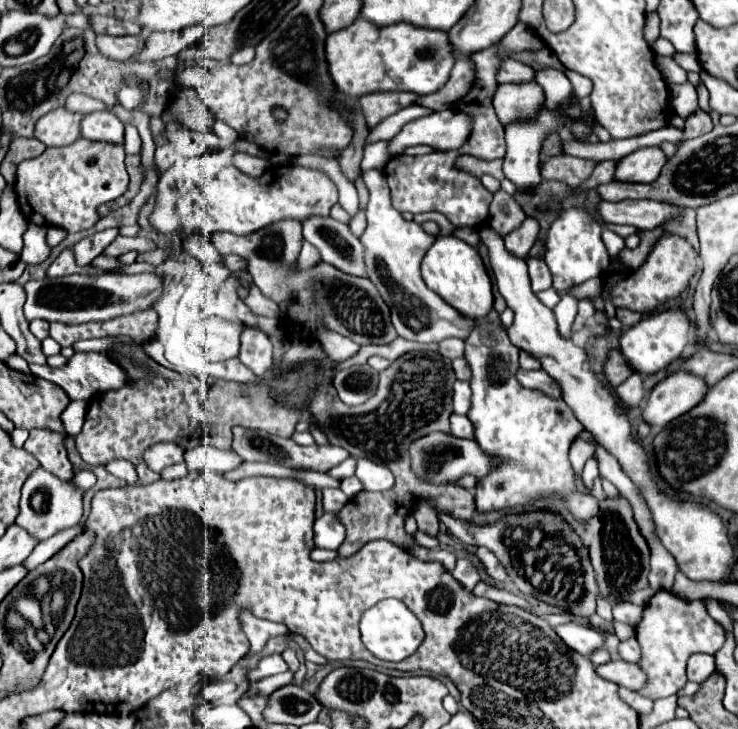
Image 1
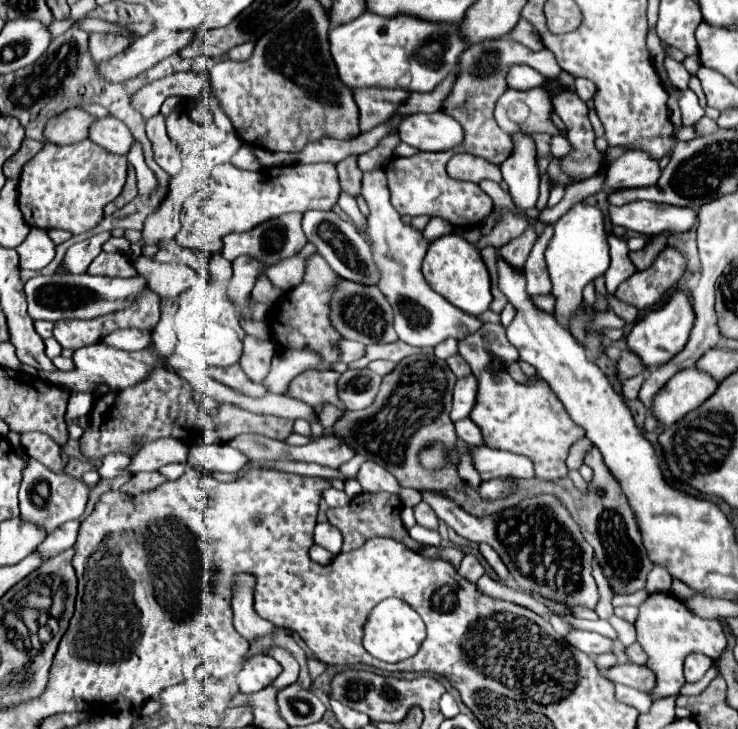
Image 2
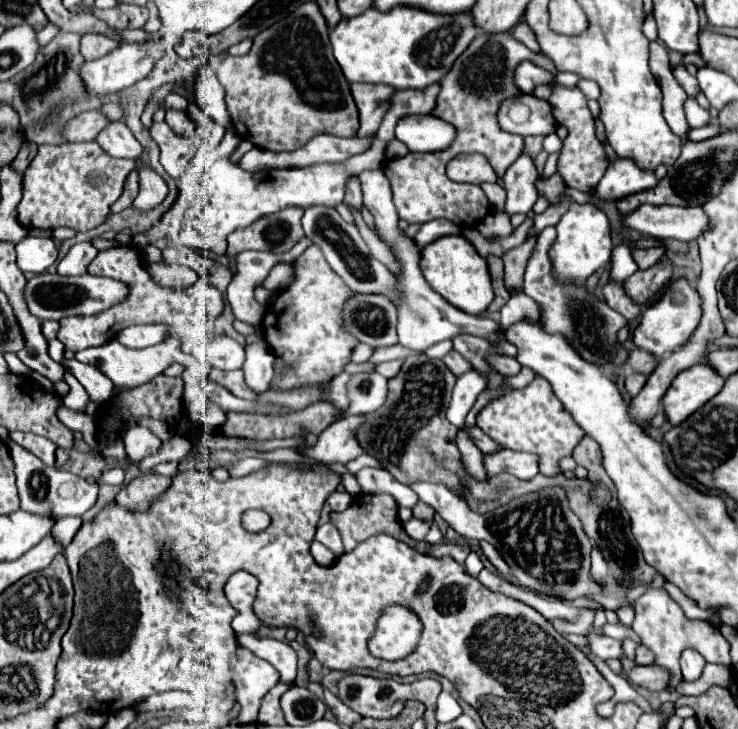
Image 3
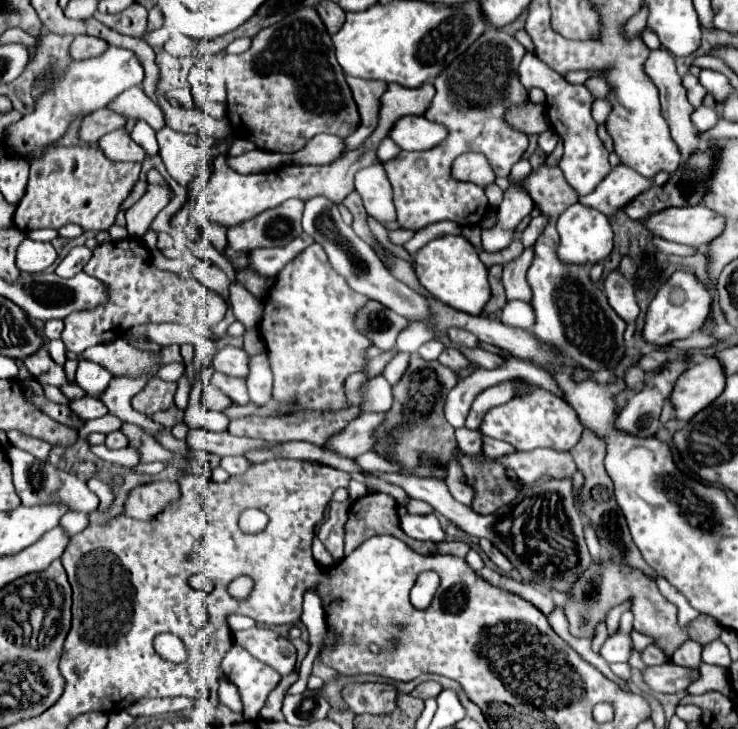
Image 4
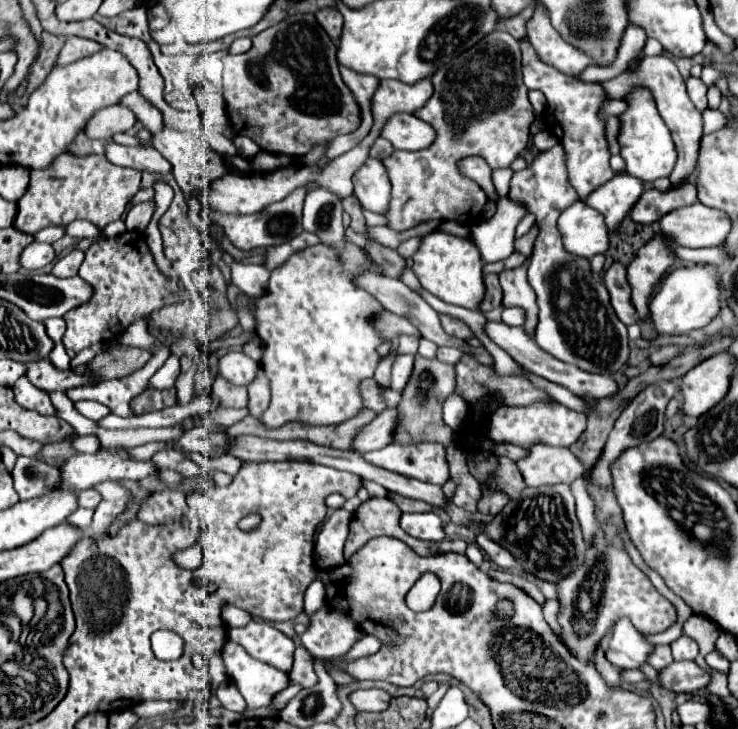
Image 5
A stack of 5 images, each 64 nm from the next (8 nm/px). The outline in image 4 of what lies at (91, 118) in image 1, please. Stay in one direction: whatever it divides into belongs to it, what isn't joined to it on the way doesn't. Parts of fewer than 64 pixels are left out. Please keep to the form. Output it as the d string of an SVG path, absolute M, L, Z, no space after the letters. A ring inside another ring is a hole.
M116 130L100 138L98 142L100 150L110 158L112 162L138 162L142 164L148 154L130 138L126 130Z

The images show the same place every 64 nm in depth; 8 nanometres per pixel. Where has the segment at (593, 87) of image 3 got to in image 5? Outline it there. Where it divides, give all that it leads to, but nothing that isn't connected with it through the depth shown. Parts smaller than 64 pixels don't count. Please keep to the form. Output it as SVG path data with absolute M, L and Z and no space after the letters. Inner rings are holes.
M646 56L638 62L638 66L634 70L630 70L626 76L620 74L618 78L612 78L608 82L604 82L604 90L608 92L608 96L618 98L618 100L626 100L626 96L634 90L634 88L646 88L652 92L652 98L656 102L658 114L662 116L662 120L666 122L672 140L676 144L676 152L678 152L678 162L670 174L670 182L672 184L682 184L686 182L696 166L696 156L700 150L700 138L702 138L702 112L698 112L694 108L694 104L690 102L688 94L686 94L686 84L684 78L680 76L678 68L674 66L674 62L668 56Z

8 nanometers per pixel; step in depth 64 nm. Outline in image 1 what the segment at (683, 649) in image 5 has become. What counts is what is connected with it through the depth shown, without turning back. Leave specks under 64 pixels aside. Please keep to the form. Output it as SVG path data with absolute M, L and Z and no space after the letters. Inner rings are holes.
M696 654L696 656L690 656L686 674L688 674L690 682L704 682L714 670L716 670L714 668L714 656L710 656L710 654Z

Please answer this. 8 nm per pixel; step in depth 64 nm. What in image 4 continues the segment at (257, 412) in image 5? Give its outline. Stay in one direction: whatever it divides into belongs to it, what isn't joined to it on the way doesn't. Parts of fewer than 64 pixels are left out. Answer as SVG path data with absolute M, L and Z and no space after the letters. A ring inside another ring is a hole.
M266 352L252 356L252 364L250 364L250 374L248 374L248 394L250 394L250 402L256 406L266 406L270 396L272 396L272 372L268 366L268 358Z

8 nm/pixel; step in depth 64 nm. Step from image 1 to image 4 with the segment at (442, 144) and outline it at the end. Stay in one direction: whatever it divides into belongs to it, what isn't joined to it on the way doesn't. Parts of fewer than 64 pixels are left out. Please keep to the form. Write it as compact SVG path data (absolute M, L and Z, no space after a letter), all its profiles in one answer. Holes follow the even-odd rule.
M402 116L388 132L402 150L430 150L446 138L444 126L428 122L424 116Z

